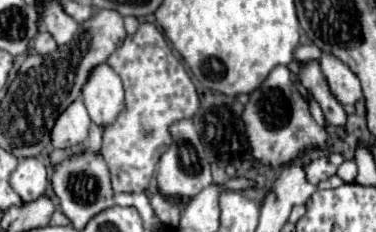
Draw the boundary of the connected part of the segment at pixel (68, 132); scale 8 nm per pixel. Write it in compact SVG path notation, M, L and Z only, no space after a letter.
M81 99L73 101L59 117L57 123L53 125L51 131L51 147L53 149L65 149L73 147L77 143L83 143L87 139L87 129L89 129L89 115Z

